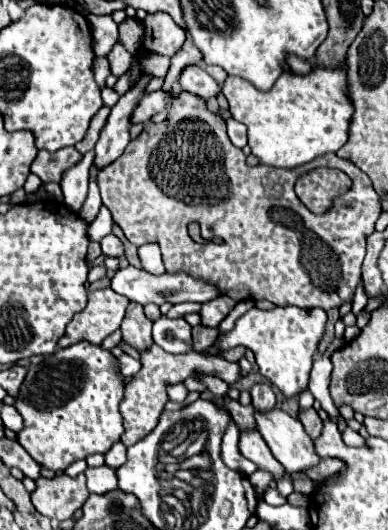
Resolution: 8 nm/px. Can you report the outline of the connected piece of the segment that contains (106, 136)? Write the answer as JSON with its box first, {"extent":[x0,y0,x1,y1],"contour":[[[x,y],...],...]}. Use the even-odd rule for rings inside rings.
{"extent":[92,74,150,170],"contour":[[[142,74],[140,82],[134,88],[130,88],[118,100],[118,104],[112,108],[112,112],[110,112],[110,116],[106,120],[106,126],[100,132],[100,140],[94,146],[96,156],[94,156],[92,164],[98,170],[102,170],[102,166],[108,166],[116,158],[120,158],[124,148],[128,146],[128,142],[130,142],[130,134],[128,134],[128,130],[130,130],[130,114],[136,108],[136,102],[144,96],[144,86],[148,84],[148,80],[150,80],[150,76]]]}

